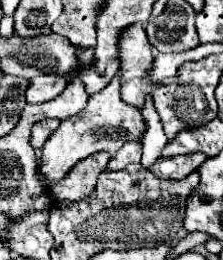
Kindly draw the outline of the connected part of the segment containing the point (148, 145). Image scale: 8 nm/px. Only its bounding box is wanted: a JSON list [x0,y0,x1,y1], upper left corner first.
[141,96,167,166]

